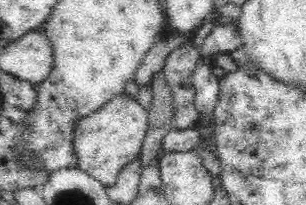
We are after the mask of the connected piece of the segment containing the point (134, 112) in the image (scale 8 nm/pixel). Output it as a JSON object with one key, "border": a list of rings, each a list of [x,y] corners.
{"border":[[[124,93],[118,94],[103,108],[77,123],[73,131],[77,168],[106,187],[115,185],[119,172],[139,157],[148,127],[148,111],[141,107],[136,98],[131,99]]]}

